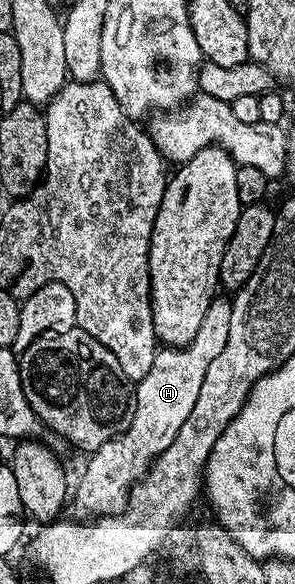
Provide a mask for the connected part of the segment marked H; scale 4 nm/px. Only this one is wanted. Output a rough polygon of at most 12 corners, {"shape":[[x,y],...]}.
{"shape":[[215,296],[192,343],[157,350],[133,386],[124,432],[89,454],[72,505],[125,511],[130,490],[180,435],[231,298]]}

